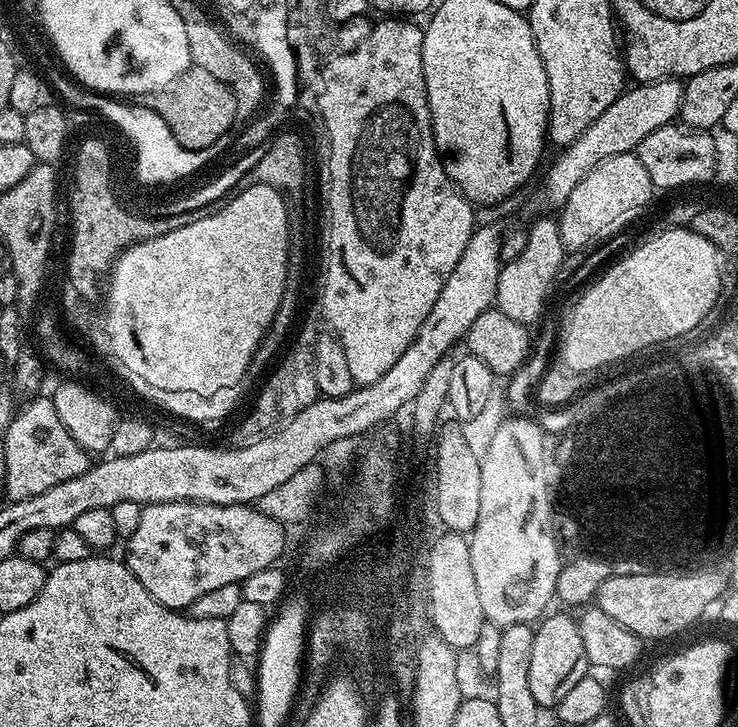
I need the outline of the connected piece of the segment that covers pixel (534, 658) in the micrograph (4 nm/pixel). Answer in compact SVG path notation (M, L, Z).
M554 612L545 615L535 625L536 649L530 654L530 690L534 693L534 702L538 702L544 710L555 709L556 704L562 702L562 697L590 672L586 642L582 642L582 630L577 617Z

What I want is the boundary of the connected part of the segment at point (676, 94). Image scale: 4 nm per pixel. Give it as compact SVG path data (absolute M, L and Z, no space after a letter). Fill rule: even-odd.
M675 77L665 80L644 82L629 87L613 105L608 106L563 152L547 170L540 190L536 191L528 202L528 208L536 214L554 214L564 208L570 193L594 170L599 162L608 157L635 151L647 134L662 126L673 123L680 115L683 83Z

